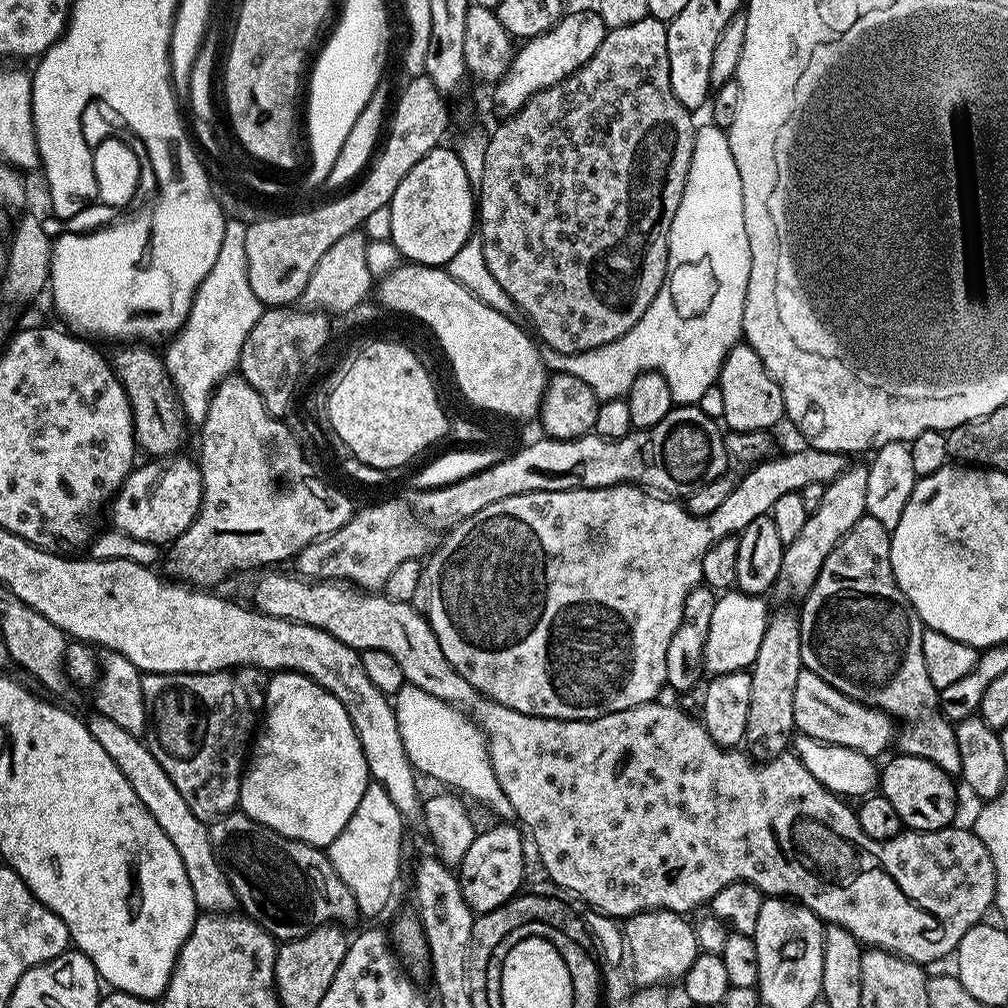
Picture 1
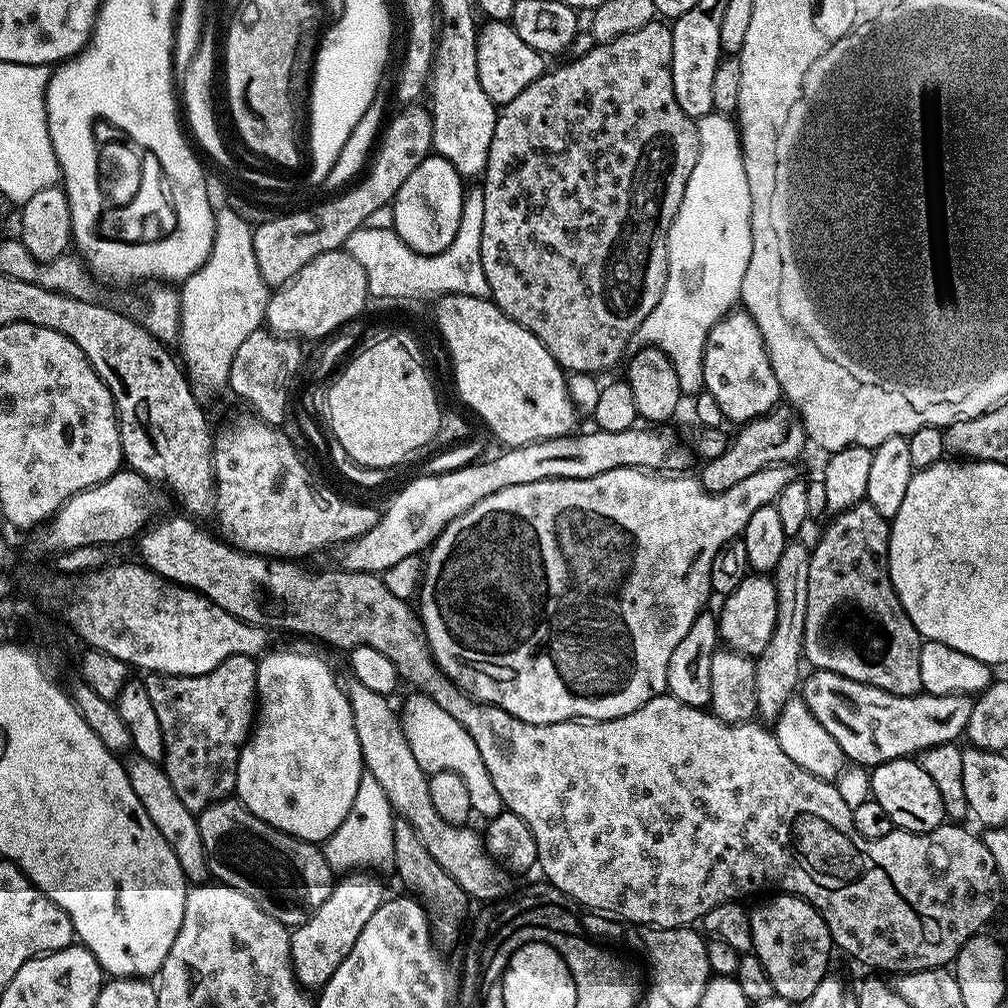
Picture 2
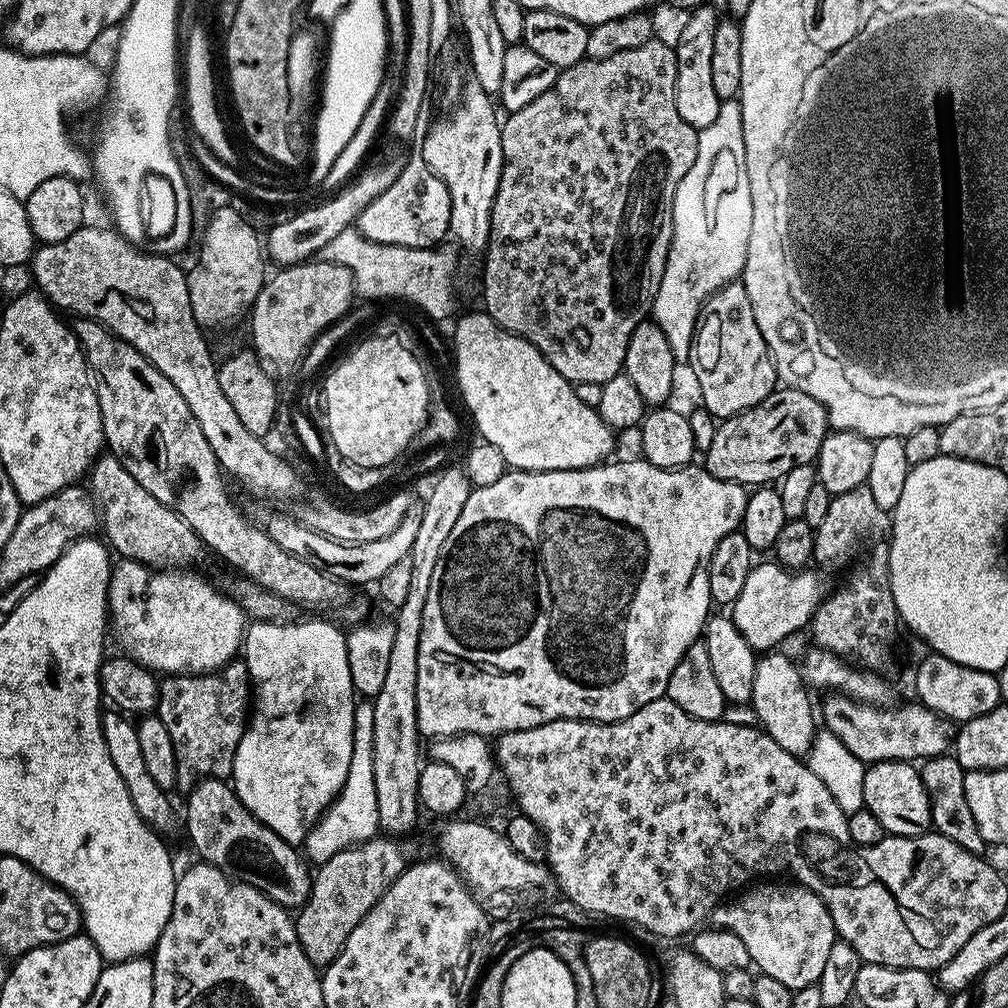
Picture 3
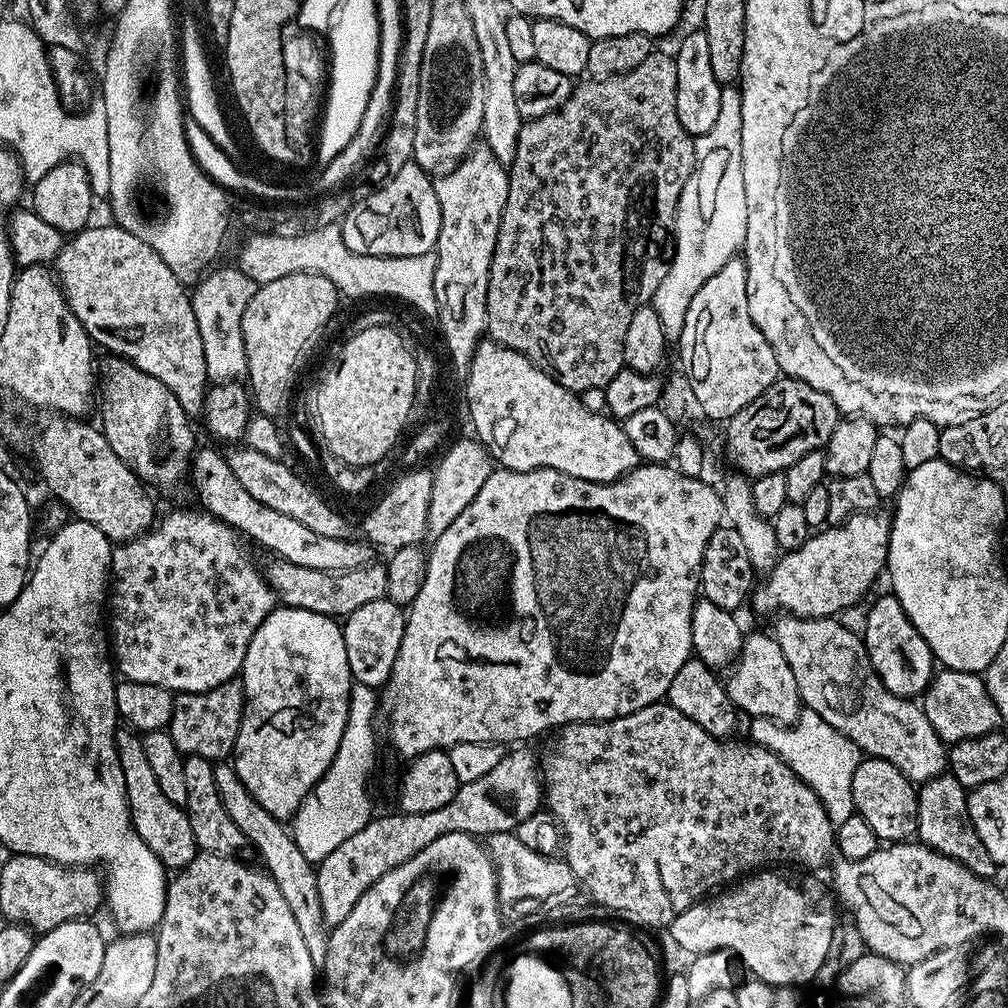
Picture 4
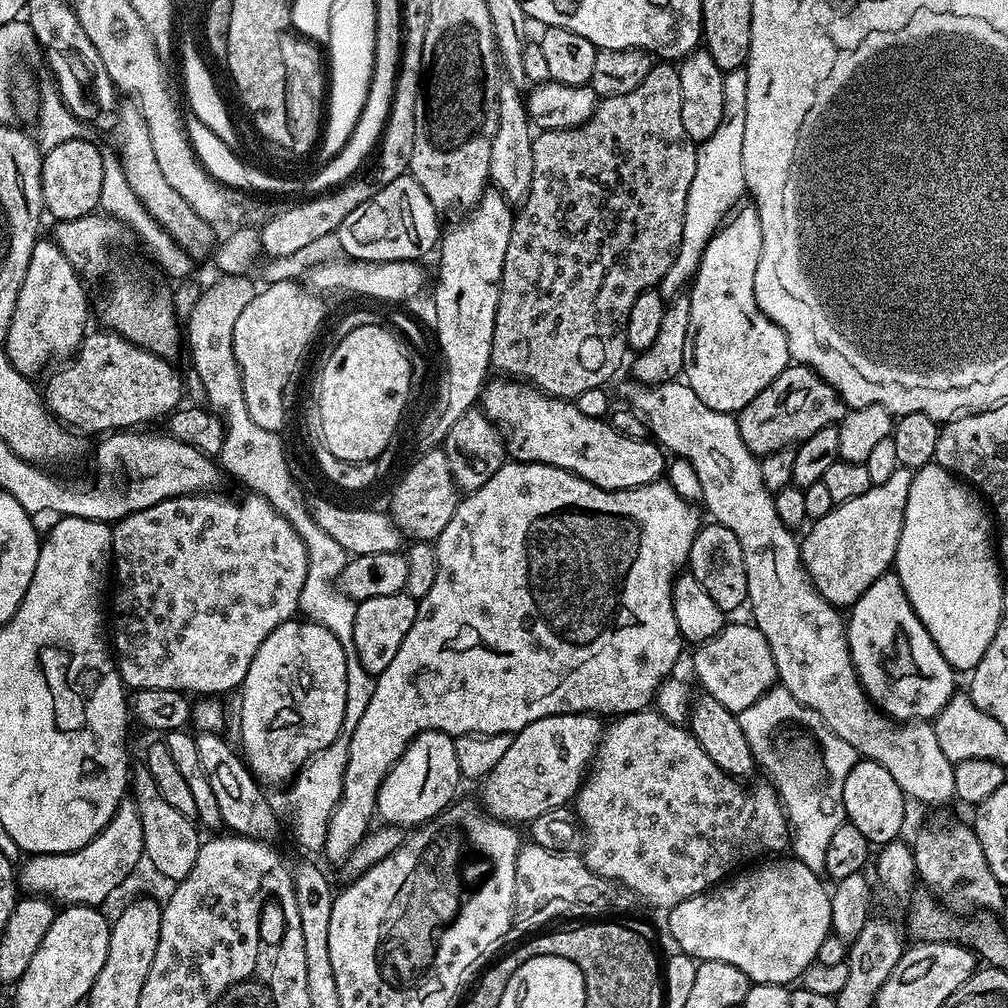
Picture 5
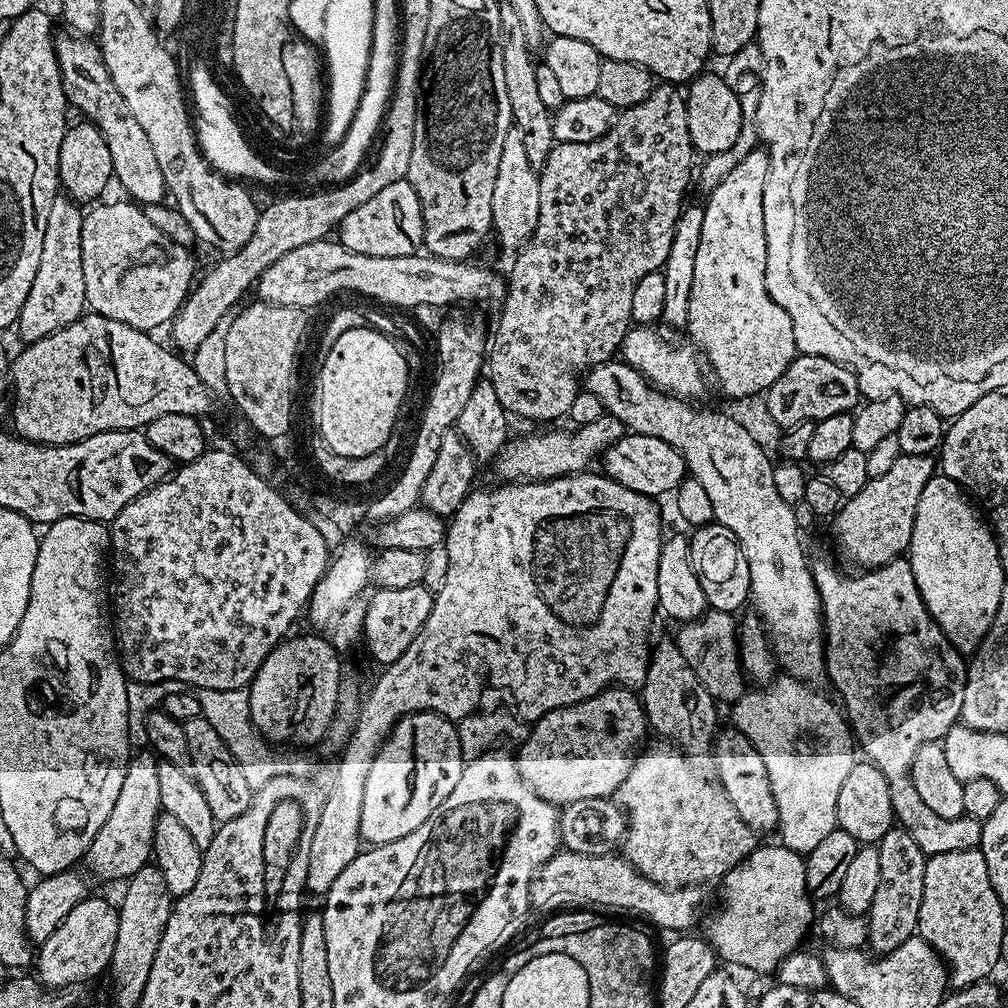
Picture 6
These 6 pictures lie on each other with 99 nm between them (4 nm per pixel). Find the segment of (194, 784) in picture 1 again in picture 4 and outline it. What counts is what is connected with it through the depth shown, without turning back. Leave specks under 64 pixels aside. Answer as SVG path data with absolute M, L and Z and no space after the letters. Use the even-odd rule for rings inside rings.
M239 679L222 682L222 686L214 686L205 692L182 692L176 696L174 714L168 724L167 731L174 738L174 746L184 753L185 757L197 756L213 762L224 762L236 751L236 739L240 723L244 717L244 686Z

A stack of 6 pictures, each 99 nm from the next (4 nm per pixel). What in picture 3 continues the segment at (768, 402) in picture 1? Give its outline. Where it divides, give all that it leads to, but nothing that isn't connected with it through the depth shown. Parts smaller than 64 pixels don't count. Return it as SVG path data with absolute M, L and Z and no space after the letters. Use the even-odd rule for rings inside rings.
M743 283L725 284L704 301L702 319L692 341L690 365L704 399L703 411L717 418L736 416L758 406L777 387L776 365L772 362L762 330L754 318Z

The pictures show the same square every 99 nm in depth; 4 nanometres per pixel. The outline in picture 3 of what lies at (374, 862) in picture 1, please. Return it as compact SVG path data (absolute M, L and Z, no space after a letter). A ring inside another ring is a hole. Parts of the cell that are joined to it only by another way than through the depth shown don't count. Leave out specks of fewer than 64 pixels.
M368 702L357 703L354 714L354 754L350 758L350 772L346 782L323 816L312 825L308 837L304 839L302 852L313 865L325 864L334 854L352 848L372 839L380 832L378 822L378 798L374 794L374 762L372 743L374 742L374 714Z

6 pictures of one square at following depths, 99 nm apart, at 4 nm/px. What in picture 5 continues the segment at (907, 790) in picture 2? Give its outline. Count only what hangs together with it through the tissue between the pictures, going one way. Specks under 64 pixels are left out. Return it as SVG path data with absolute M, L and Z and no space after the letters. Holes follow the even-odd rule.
M857 759L850 774L846 774L846 786L842 786L842 802L847 823L858 826L858 831L866 834L869 845L883 846L901 835L906 797L886 766L878 766L878 762L873 760Z

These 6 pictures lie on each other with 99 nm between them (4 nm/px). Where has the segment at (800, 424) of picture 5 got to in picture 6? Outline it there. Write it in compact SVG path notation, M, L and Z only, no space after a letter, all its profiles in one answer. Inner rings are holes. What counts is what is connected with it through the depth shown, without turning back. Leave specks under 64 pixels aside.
M797 355L792 365L767 390L767 402L774 422L787 430L795 424L830 418L830 414L852 412L861 403L856 375L845 364L821 356Z

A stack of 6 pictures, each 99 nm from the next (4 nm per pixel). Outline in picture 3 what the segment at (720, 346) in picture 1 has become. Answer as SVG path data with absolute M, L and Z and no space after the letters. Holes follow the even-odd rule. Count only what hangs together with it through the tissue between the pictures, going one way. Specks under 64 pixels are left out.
M739 99L721 100L718 118L710 126L699 129L698 154L694 166L686 170L686 178L678 182L672 207L672 245L668 251L666 270L658 286L658 294L652 303L651 319L666 334L670 350L674 350L677 361L684 362L692 355L692 341L698 321L702 316L704 301L713 296L725 284L733 283L743 273L750 226L752 225L752 199L750 178L746 174L746 142L742 130L742 106Z

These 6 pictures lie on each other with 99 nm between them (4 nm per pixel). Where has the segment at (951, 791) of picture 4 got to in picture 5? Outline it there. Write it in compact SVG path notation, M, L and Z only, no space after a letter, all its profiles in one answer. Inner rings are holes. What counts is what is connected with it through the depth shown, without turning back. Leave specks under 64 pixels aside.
M940 820L929 828L924 828L917 834L916 840L911 841L916 875L925 884L927 891L939 900L946 908L958 914L971 913L973 910L999 910L1006 902L1005 885L994 878L990 871L990 862L986 862L986 854L982 850L982 842L978 842L976 829L971 823L963 824L960 820Z

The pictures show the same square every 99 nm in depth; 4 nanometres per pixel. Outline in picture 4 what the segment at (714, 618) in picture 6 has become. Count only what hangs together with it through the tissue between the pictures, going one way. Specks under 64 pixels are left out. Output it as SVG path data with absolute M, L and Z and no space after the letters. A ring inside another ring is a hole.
M764 632L745 635L744 645L728 674L728 697L741 713L749 712L749 717L771 720L781 726L793 724L800 717L798 682L794 682L790 662L786 662L786 654L782 654L782 646L778 646L775 635L768 633L767 636Z

